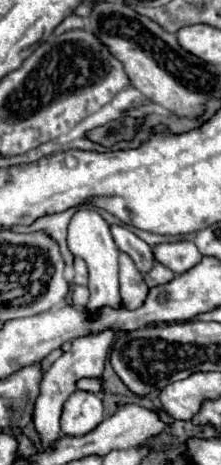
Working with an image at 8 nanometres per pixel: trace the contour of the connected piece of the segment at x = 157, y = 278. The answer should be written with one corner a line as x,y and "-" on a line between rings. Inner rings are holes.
155,263
155,267
145,275
145,283
149,287
157,287
157,285
165,285
175,277
175,273
167,267
163,267
161,263

